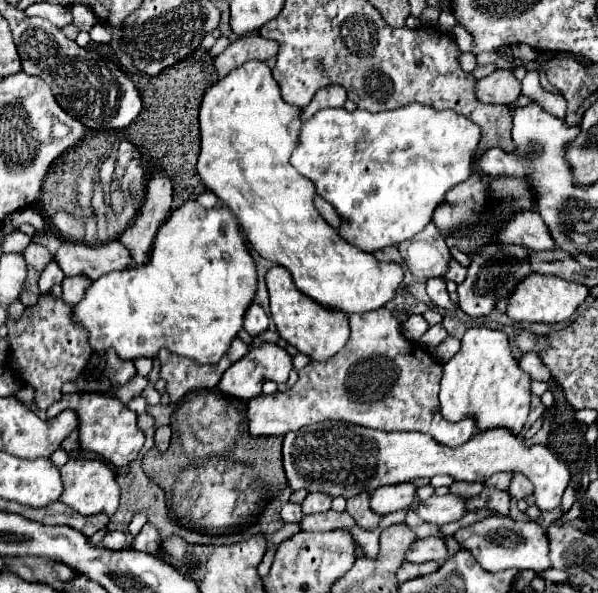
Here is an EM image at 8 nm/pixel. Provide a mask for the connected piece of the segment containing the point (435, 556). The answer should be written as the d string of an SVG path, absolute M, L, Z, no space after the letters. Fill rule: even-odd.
M419 538L417 542L411 544L409 552L407 552L407 560L411 562L445 562L447 560L447 544L443 538Z

